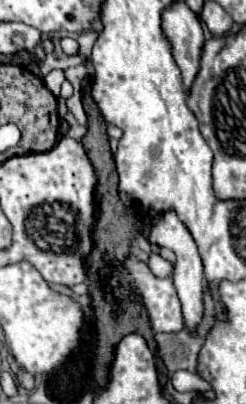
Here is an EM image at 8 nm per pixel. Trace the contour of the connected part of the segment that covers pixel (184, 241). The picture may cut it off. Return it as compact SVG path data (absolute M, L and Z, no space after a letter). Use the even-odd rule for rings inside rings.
M164 213L162 219L152 227L150 231L150 243L156 243L160 247L168 247L176 253L176 263L174 263L174 271L172 271L172 279L174 279L174 287L178 293L178 299L182 303L182 317L184 317L184 325L188 331L196 331L198 325L204 319L204 301L202 301L202 259L198 255L196 243L192 239L192 235L188 233L188 229L184 227L184 223L180 223L180 219L176 217L176 213Z

